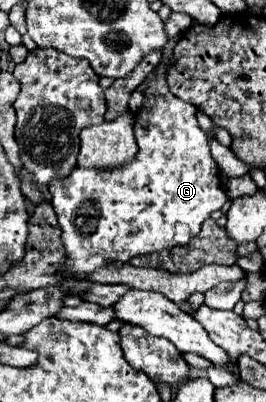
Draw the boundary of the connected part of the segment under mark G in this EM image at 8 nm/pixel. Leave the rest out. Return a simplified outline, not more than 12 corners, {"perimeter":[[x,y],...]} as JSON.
{"perimeter":[[155,69],[119,171],[49,183],[71,275],[183,245],[227,201]]}

